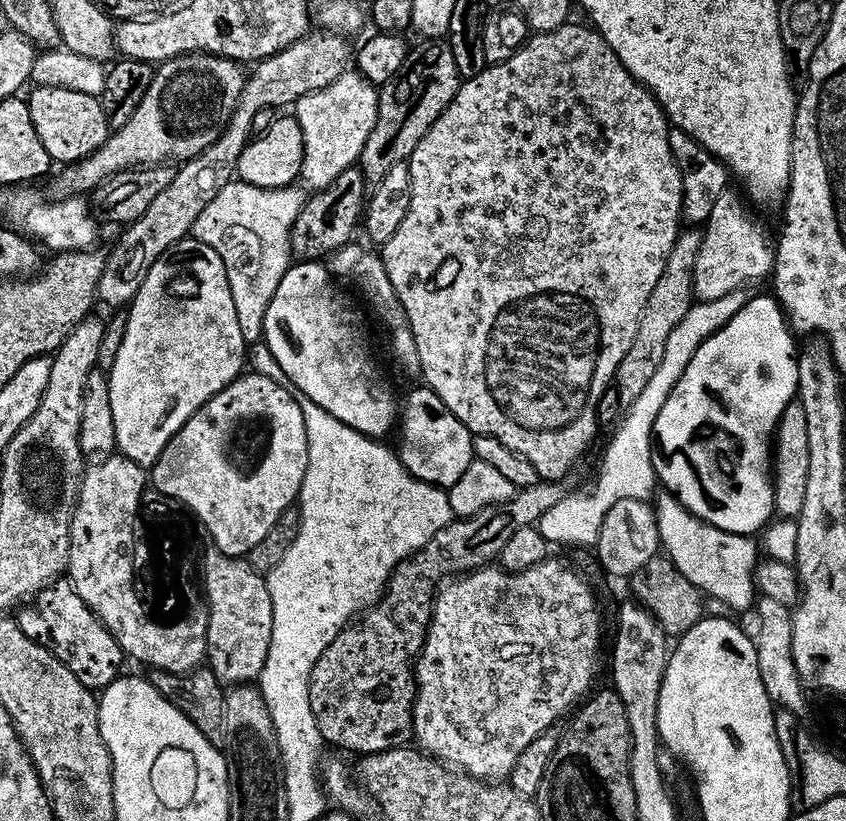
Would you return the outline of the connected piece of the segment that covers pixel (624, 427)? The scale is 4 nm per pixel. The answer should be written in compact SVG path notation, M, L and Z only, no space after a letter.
M741 290L722 294L722 298L713 300L701 300L693 303L692 309L670 330L670 338L666 342L666 354L662 354L662 362L658 362L658 370L654 370L654 378L646 382L646 390L636 396L633 404L627 405L624 421L620 424L620 429L612 436L612 441L608 444L608 449L604 452L604 461L600 464L600 473L596 476L596 485L592 492L572 492L569 491L556 505L550 506L546 514L542 514L538 525L542 538L548 540L549 545L556 544L588 544L595 545L602 518L614 506L614 502L623 500L643 500L647 501L653 495L657 487L656 471L652 465L652 427L658 418L658 410L662 410L662 402L670 394L670 390L678 382L678 378L686 370L690 358L694 358L694 350L702 346L710 334L714 334L750 298L747 291Z

